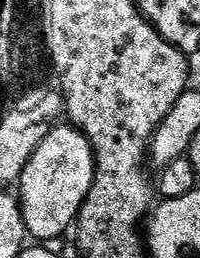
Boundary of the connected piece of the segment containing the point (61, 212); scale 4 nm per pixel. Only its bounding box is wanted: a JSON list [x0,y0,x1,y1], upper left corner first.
[20,126,94,242]

